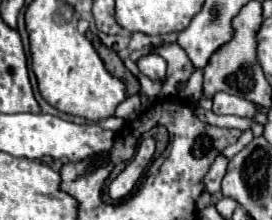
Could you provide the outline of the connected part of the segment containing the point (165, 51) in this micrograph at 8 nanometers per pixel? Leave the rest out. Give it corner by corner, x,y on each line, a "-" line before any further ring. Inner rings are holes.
159,44
151,48
151,54
159,54
167,62
167,78
158,97
175,97
178,94
177,86
181,82
187,82
195,72
193,62
189,62
189,56
177,44

